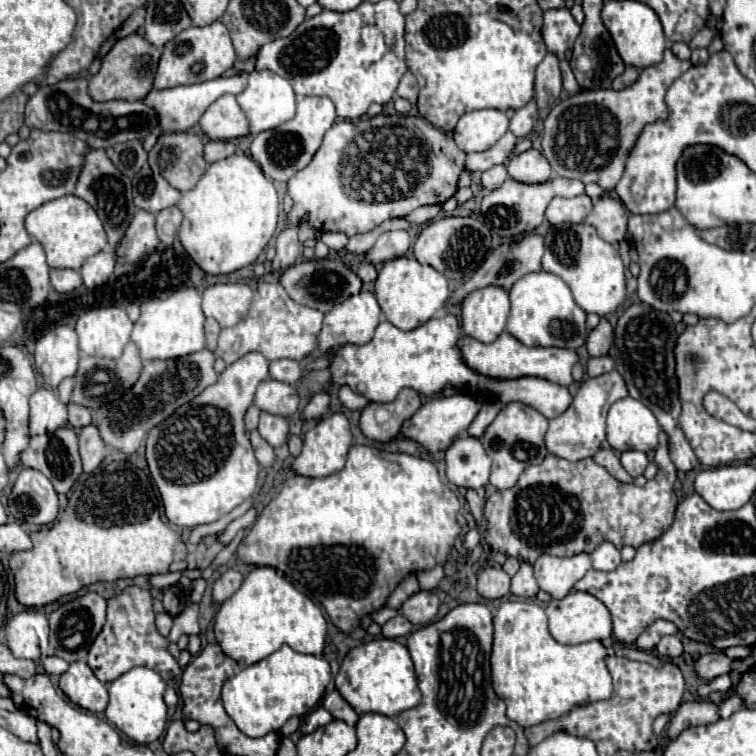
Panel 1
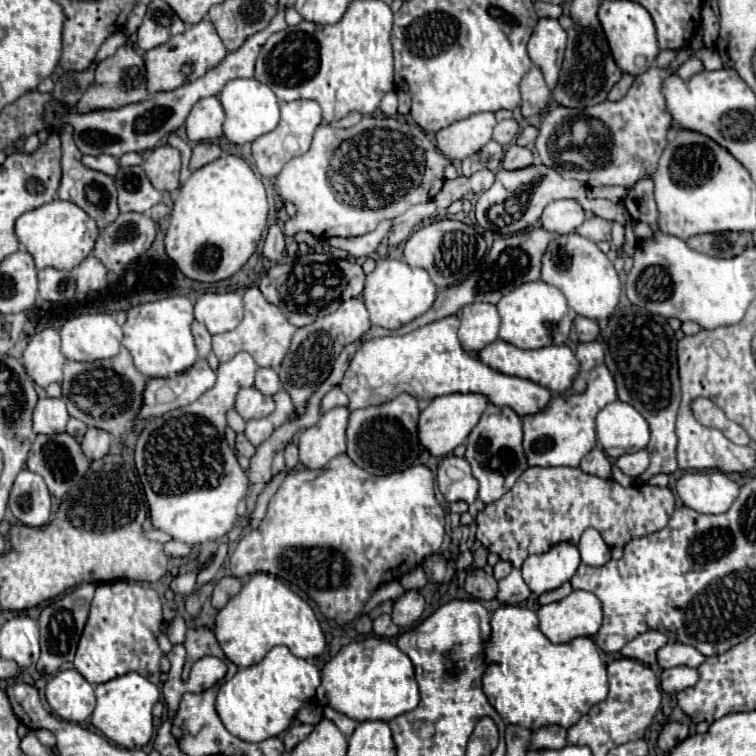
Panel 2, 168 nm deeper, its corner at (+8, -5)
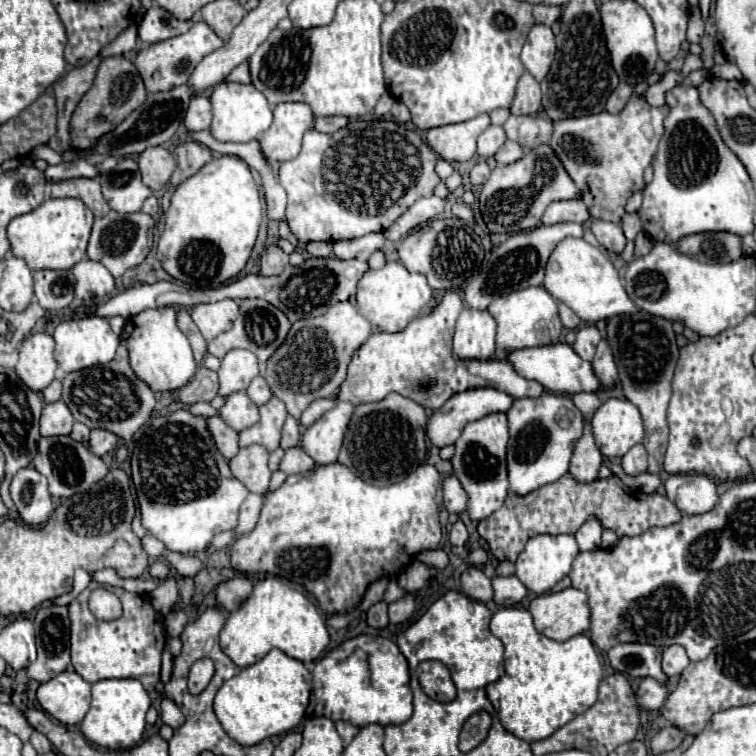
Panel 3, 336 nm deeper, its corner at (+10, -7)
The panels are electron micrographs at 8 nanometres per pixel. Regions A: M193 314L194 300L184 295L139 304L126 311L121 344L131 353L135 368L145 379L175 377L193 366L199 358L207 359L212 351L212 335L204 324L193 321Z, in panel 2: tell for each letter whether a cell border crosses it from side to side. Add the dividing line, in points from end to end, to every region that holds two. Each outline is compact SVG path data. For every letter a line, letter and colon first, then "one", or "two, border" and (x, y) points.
A: two, border (193, 321), (191, 323), (191, 334), (199, 357)

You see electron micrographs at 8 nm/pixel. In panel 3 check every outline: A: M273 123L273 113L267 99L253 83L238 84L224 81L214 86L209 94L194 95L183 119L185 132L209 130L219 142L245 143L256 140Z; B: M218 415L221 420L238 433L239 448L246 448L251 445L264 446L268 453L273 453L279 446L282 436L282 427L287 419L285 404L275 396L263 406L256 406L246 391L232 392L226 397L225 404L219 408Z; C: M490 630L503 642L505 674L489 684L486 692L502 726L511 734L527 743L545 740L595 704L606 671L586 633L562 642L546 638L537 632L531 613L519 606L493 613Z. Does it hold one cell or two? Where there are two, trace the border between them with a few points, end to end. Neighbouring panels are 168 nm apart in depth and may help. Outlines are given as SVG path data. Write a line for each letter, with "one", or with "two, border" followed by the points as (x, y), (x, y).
A: two, border (209, 94), (211, 118), (208, 129)
B: two, border (259, 407), (257, 420), (237, 432)
C: one

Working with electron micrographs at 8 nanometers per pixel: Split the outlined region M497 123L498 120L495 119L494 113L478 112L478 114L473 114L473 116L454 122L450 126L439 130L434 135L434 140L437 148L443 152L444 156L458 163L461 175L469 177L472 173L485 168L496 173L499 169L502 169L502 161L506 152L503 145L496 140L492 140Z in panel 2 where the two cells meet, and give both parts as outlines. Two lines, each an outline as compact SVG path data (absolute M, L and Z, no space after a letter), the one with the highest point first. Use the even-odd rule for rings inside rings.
M478 112L439 130L434 140L444 156L459 163L492 140L497 123L494 113Z
M496 140L489 141L479 152L467 156L458 163L459 172L465 177L469 177L472 173L485 169L498 172L502 169L502 161L506 149Z

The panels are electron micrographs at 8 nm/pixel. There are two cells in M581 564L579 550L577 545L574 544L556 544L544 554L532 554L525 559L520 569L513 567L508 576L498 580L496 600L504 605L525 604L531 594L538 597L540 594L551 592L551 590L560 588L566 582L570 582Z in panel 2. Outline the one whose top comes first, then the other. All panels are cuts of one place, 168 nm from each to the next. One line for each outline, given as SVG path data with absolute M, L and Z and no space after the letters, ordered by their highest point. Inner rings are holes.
M561 543L544 554L528 556L520 572L531 593L538 597L570 582L581 564L577 545Z
M513 567L508 576L498 580L496 600L504 605L522 605L531 597L531 589L527 586L520 569Z

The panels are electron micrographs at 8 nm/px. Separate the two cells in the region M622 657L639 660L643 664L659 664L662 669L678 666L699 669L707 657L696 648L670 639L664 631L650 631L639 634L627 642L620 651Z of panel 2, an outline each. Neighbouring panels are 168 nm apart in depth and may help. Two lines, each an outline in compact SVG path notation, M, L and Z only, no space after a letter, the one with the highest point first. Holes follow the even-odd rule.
M650 631L639 634L631 642L627 642L620 651L622 657L639 660L643 664L656 664L656 653L665 644L668 644L669 634L664 631Z
M669 639L668 644L659 648L656 653L656 664L662 669L678 666L699 669L704 660L707 660L707 657L699 650L673 639Z

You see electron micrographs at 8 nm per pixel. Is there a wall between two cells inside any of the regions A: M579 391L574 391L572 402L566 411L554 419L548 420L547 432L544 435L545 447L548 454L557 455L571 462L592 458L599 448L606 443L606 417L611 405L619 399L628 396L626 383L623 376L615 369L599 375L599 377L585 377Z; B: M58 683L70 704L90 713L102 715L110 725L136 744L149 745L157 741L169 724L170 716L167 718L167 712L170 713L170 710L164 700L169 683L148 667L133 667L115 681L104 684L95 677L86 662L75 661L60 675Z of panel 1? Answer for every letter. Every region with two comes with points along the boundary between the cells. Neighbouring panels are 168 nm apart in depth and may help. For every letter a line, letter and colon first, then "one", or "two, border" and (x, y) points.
A: one
B: two, border (106, 684), (107, 704), (102, 715)

